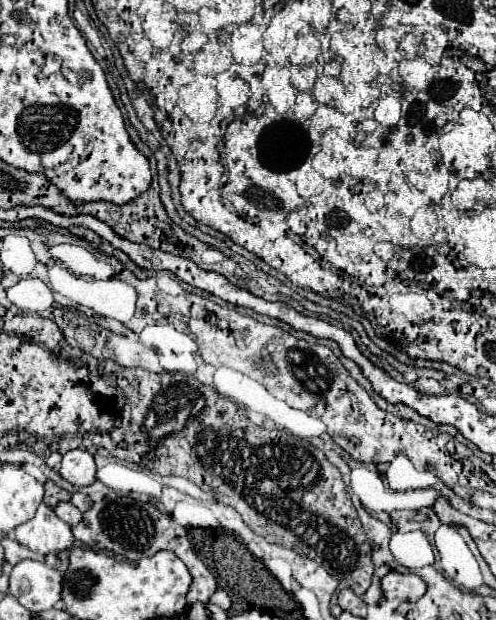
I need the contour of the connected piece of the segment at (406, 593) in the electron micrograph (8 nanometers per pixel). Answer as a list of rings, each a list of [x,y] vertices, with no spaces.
[[[389,571],[383,579],[381,579],[381,589],[383,589],[383,597],[385,599],[399,599],[399,601],[417,601],[425,595],[427,585],[423,583],[421,577],[409,573],[397,573],[397,571]]]

